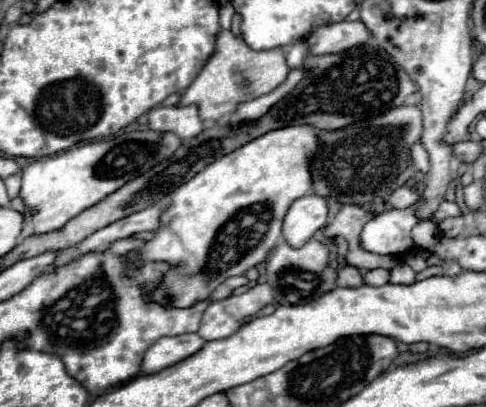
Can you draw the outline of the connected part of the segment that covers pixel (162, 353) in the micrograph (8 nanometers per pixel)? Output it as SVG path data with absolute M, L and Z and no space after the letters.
M197 333L163 337L145 351L141 369L143 369L143 373L159 373L161 369L167 369L167 367L191 357L203 345L205 345L205 341Z

